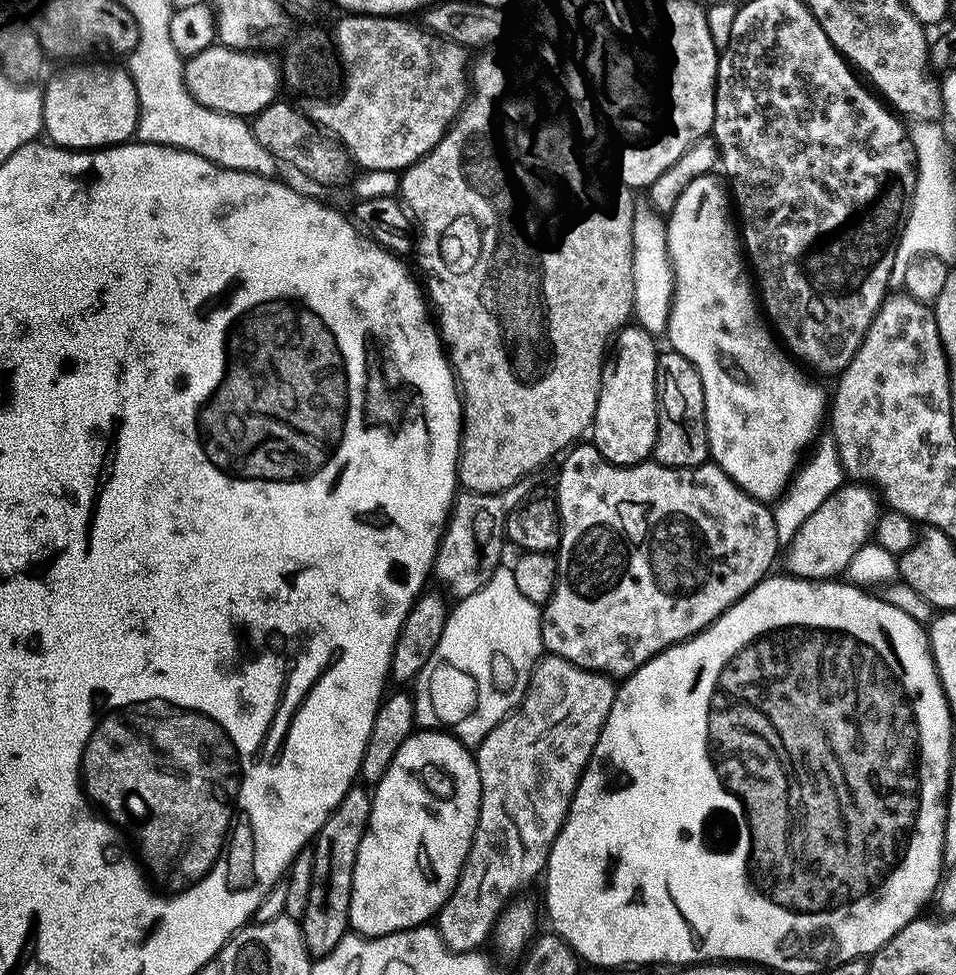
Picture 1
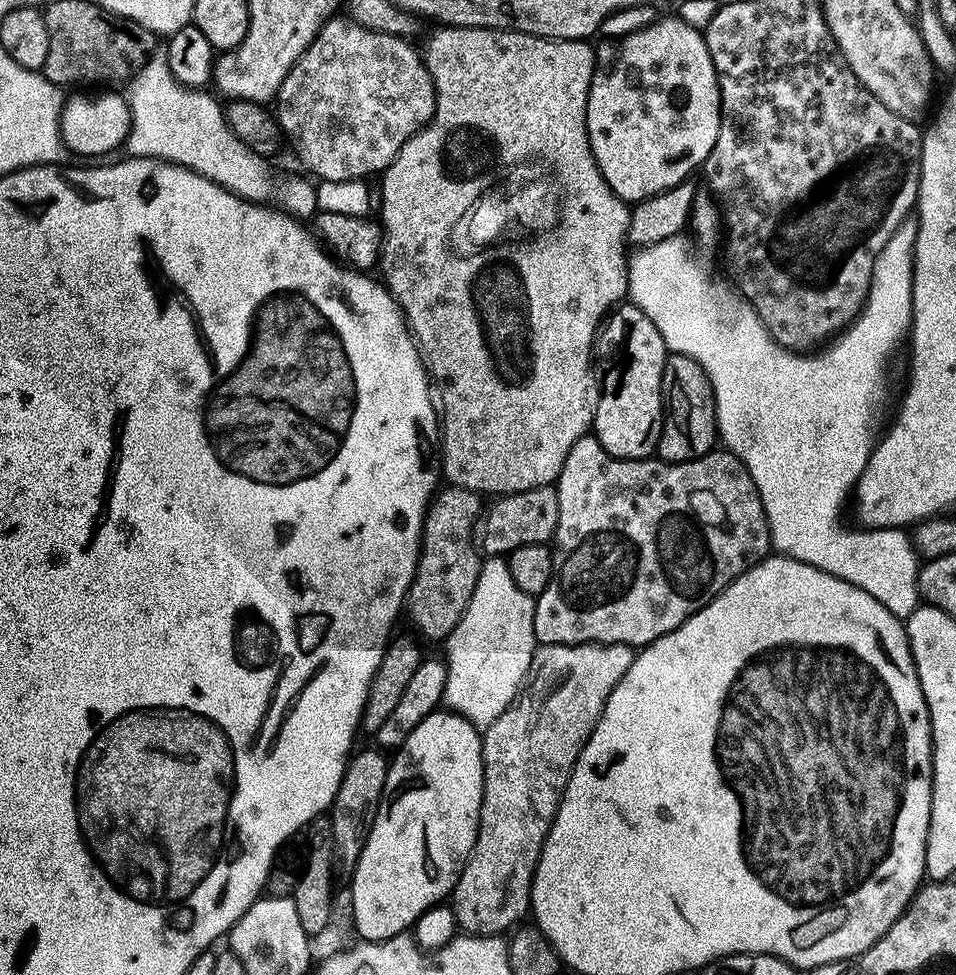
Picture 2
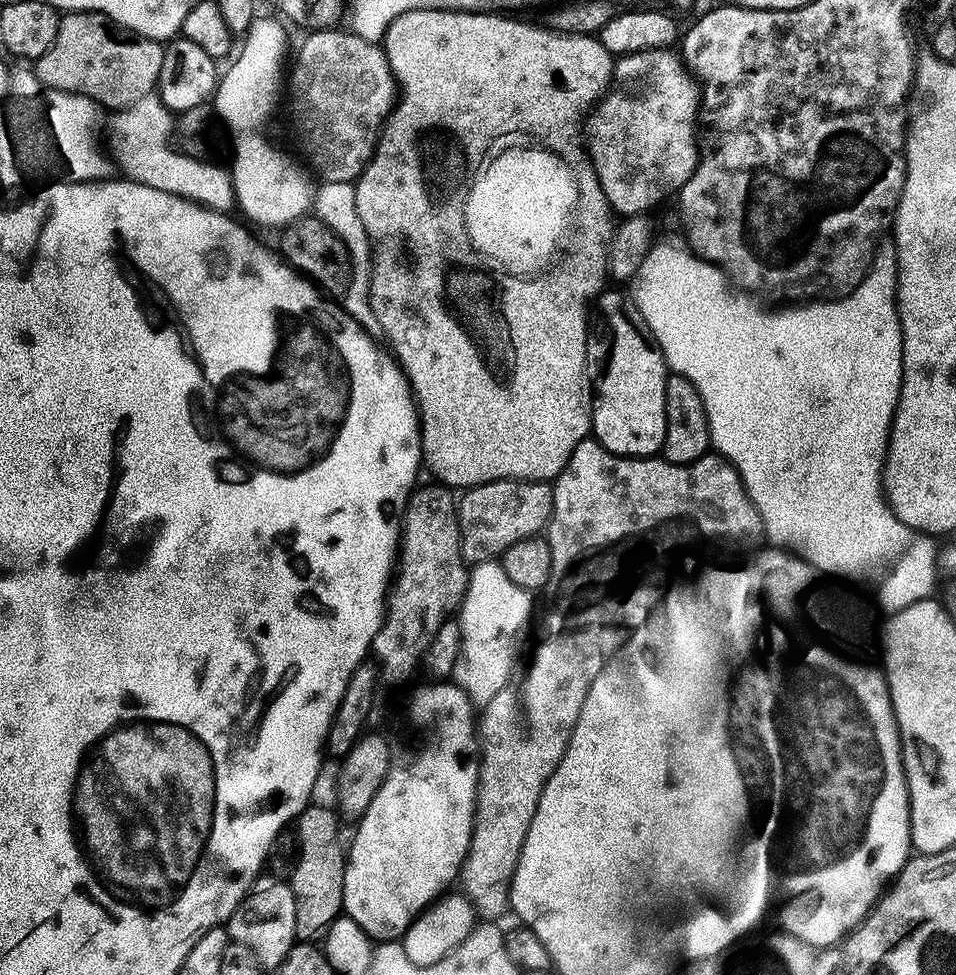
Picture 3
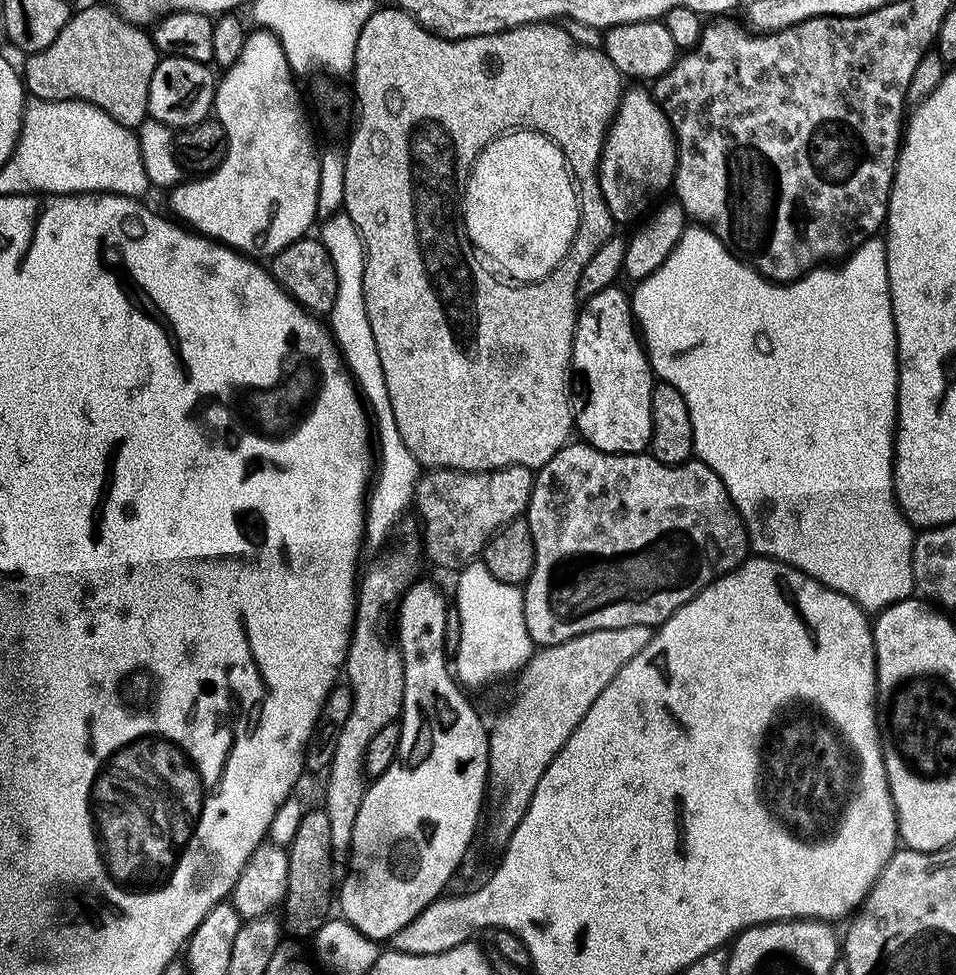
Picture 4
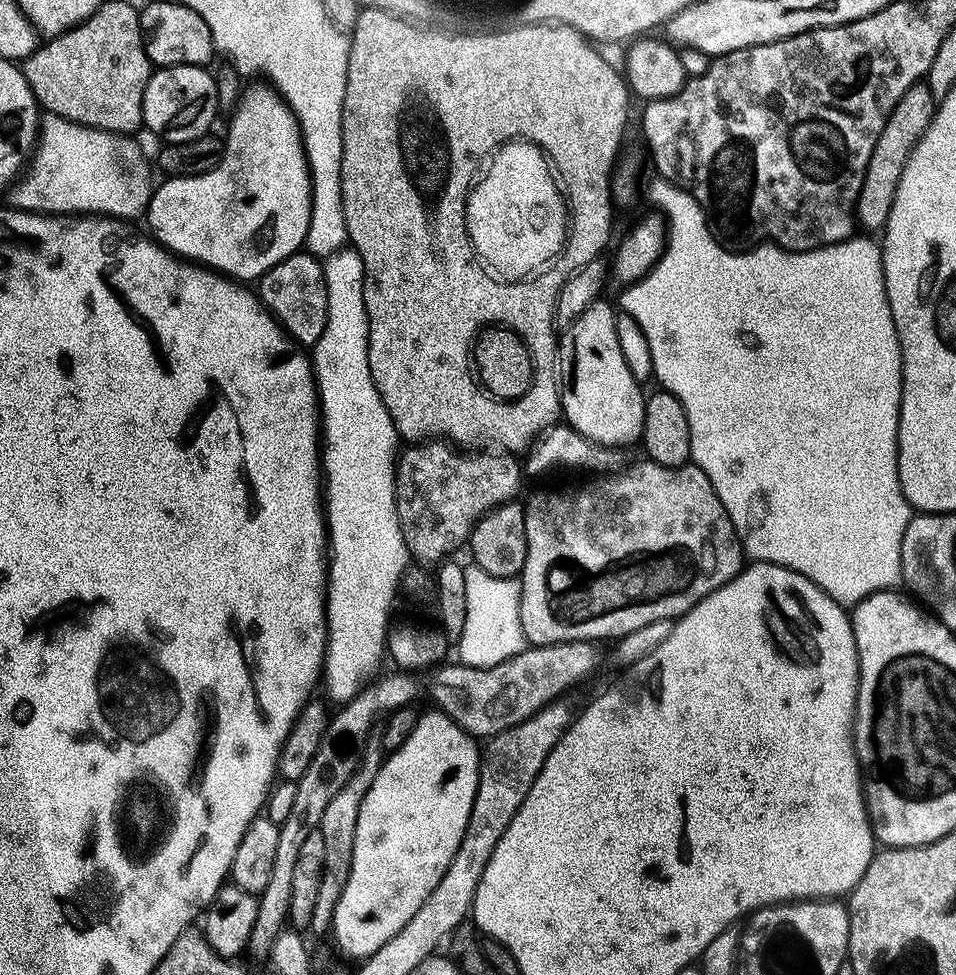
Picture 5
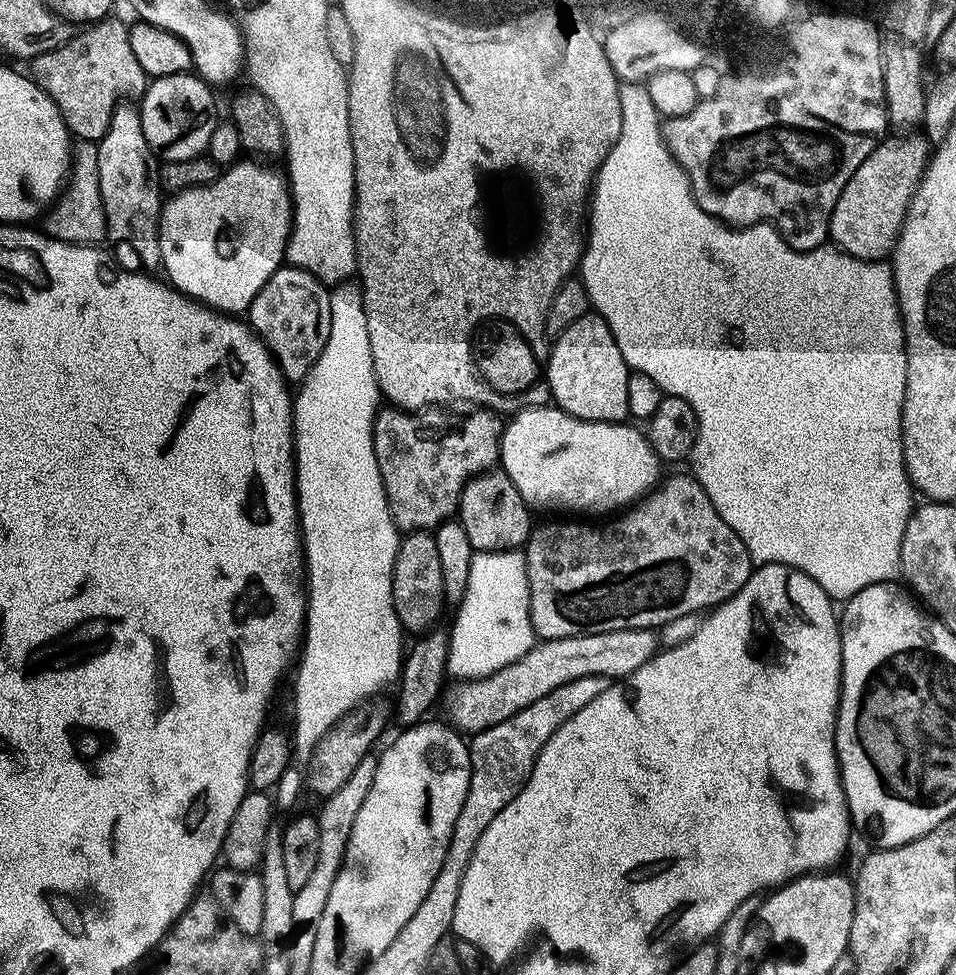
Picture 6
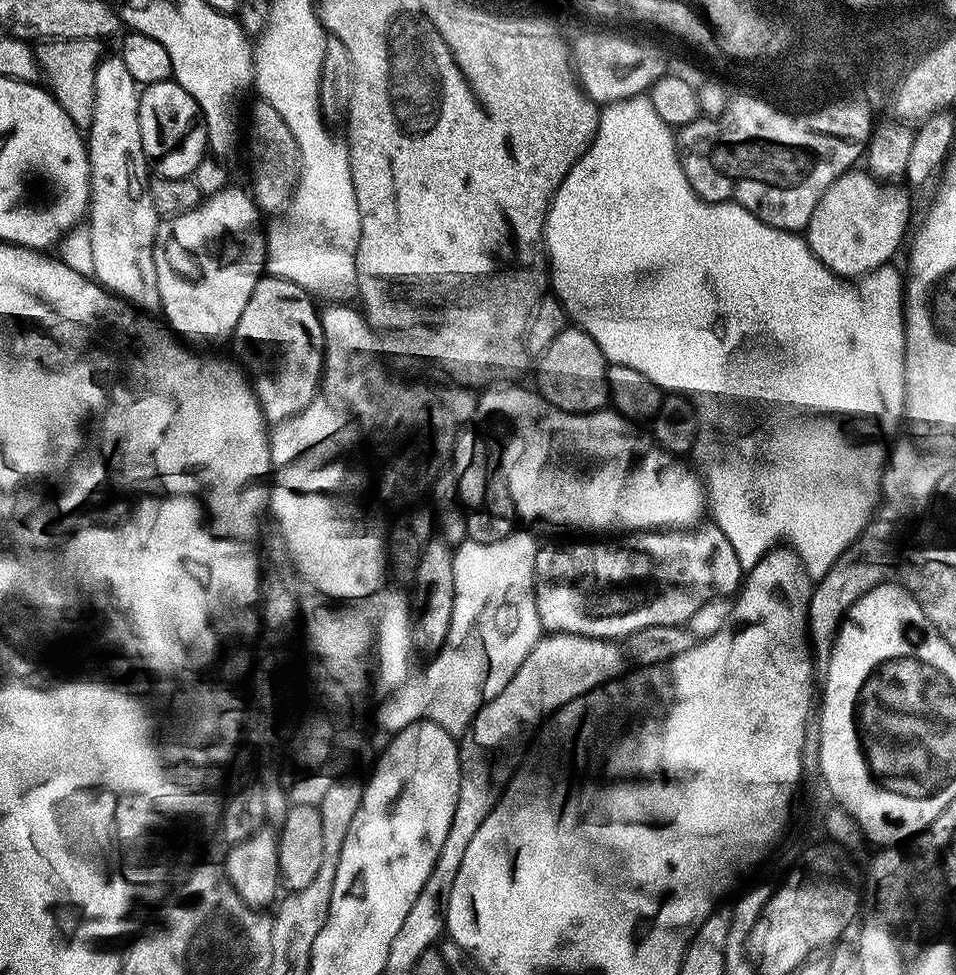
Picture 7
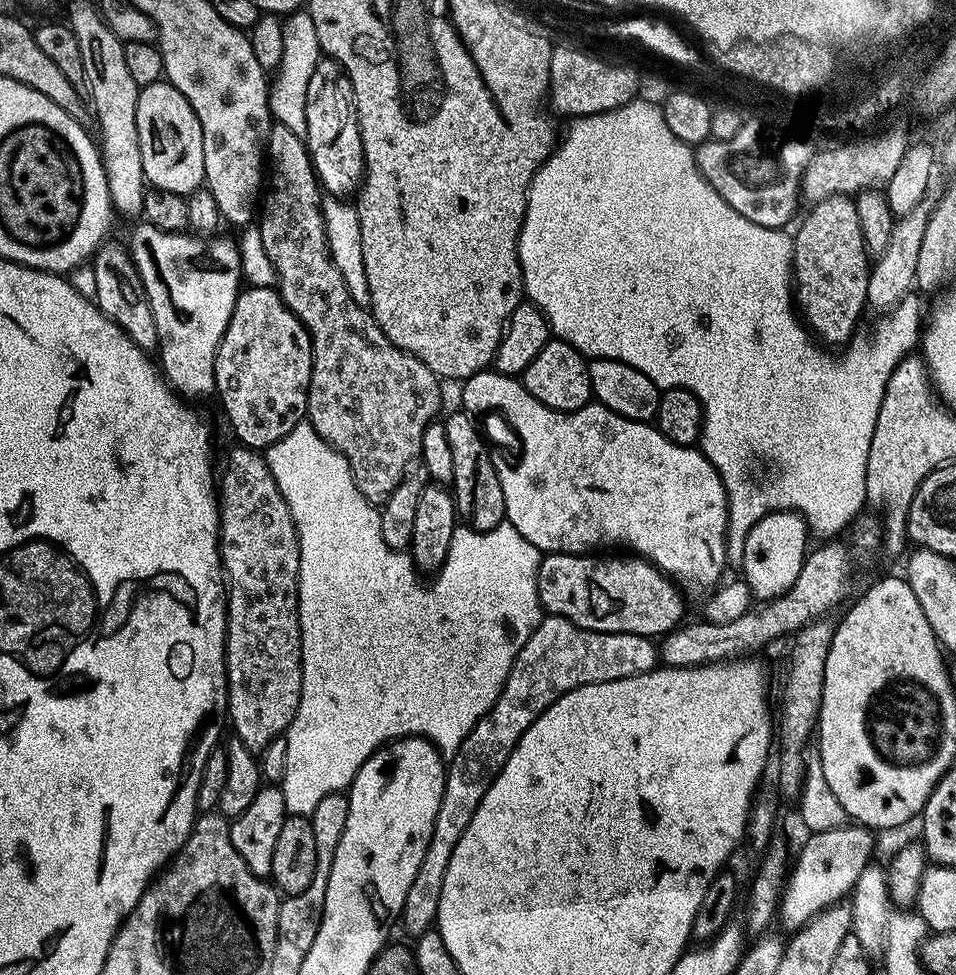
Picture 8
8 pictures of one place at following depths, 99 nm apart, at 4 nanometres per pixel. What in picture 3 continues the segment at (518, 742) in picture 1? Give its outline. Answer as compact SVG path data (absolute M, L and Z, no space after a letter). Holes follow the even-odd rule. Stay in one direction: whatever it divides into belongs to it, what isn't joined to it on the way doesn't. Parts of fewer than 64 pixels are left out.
M619 626L579 628L577 632L553 635L548 638L552 640L537 646L536 653L524 672L524 681L517 688L503 688L483 709L482 719L478 724L482 733L482 769L476 793L476 825L472 828L472 841L462 869L463 895L472 903L477 917L500 918L496 916L509 911L512 879L545 785L550 782L566 754L576 723L580 721L580 716L588 707L590 697L597 687L596 679L603 674L604 667L611 660L619 658L620 651L627 646L628 640L624 636L627 636L625 629Z

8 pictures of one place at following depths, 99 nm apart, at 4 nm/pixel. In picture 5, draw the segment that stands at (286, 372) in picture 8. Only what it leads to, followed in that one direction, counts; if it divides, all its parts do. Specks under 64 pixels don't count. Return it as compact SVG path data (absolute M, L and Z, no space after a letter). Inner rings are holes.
M307 250L295 252L274 266L258 281L260 303L280 322L297 345L315 346L326 330L328 299L324 265ZM260 287L260 288L259 288Z

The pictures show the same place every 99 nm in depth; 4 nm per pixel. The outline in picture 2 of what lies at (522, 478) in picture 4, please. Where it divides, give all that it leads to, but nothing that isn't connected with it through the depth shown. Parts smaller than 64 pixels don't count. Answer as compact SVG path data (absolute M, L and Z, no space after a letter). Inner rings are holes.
M555 487L535 488L525 492L510 492L506 496L497 496L493 504L483 509L478 520L478 548L485 557L504 558L509 552L518 550L518 546L548 544L555 537L558 526L558 494Z

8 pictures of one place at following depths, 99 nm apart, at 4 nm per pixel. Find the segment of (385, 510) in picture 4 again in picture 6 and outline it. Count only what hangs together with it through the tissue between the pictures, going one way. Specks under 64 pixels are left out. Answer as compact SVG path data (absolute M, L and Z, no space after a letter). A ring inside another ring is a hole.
M341 282L337 283L335 287L328 293L330 298L330 338L326 338L326 346L322 346L322 354L318 354L318 358L314 362L314 366L306 374L306 378L299 385L300 393L295 393L292 402L292 434L294 437L294 459L296 462L296 495L298 497L298 511L300 513L300 531L302 533L302 543L304 546L304 566L306 569L306 627L302 637L302 655L298 660L298 668L300 664L300 677L296 680L296 730L294 729L294 748L297 753L301 752L304 758L311 757L313 750L316 749L318 743L328 731L331 730L340 721L345 714L351 712L353 708L363 705L365 702L371 701L373 698L381 695L387 684L395 685L397 683L400 669L402 667L402 648L400 652L400 636L402 637L402 629L398 622L397 612L393 606L393 592L392 592L392 572L393 562L397 554L397 546L400 541L400 532L396 524L393 522L392 515L389 510L389 502L386 498L385 484L382 482L382 474L378 470L378 458L374 454L374 442L372 441L372 424L376 420L376 414L382 404L382 397L380 395L380 387L376 384L374 378L374 370L372 369L372 355L370 354L370 334L366 330L366 310L364 309L364 293L356 282Z

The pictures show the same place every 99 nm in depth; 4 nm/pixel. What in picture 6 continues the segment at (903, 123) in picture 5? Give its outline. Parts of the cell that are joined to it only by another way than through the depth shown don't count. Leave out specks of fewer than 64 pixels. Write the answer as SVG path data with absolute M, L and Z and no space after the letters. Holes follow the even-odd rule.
M919 131L881 139L870 155L850 174L828 216L831 243L860 260L884 260L895 249L912 195L930 159L930 144Z

